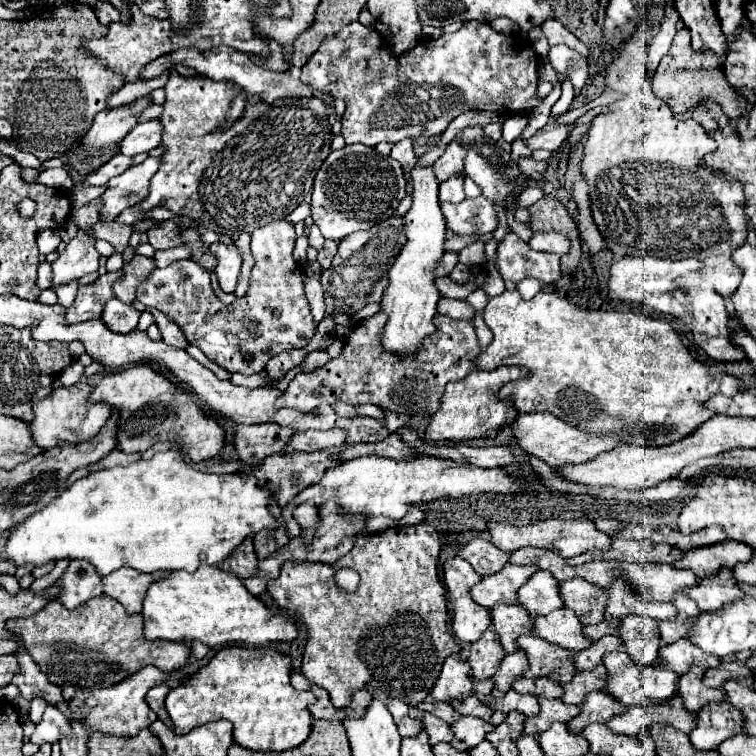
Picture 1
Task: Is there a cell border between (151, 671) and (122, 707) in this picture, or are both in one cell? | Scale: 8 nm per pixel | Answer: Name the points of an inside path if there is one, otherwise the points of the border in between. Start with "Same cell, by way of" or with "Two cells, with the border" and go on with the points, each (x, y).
Same cell, by way of (122, 694)

